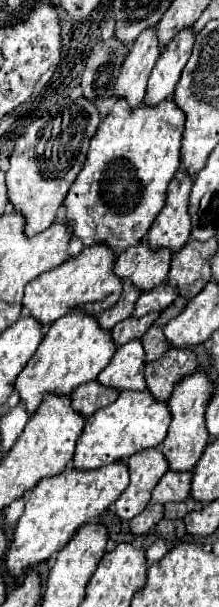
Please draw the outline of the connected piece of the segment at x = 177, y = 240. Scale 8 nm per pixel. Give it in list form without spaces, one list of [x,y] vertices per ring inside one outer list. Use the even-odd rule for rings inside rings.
[[[179,171],[169,183],[167,203],[147,233],[151,247],[167,247],[171,251],[179,251],[189,241],[191,219],[187,215],[187,203],[191,187],[193,179],[187,175],[187,171]]]

